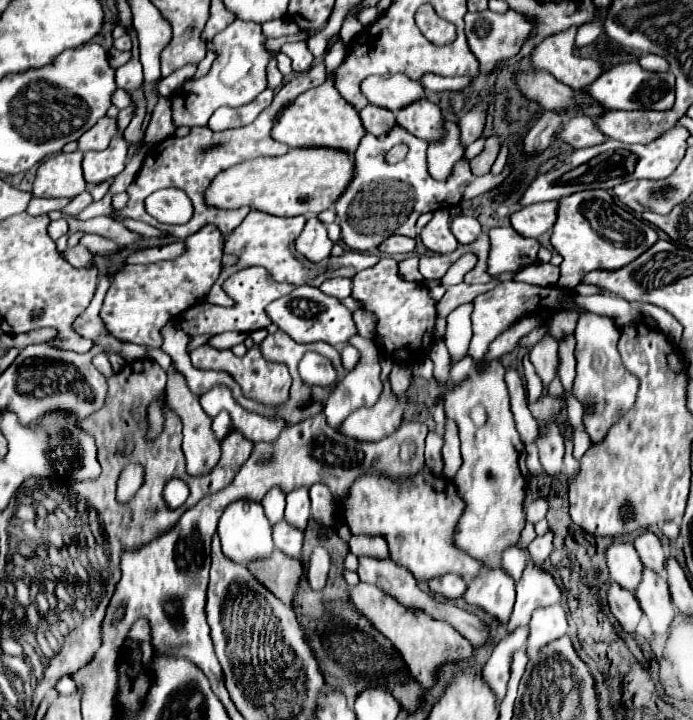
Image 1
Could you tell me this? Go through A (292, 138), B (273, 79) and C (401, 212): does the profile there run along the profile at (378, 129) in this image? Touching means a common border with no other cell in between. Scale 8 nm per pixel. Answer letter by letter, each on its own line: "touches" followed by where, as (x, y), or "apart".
A: touches (361, 121)
B: apart
C: touches (381, 135)

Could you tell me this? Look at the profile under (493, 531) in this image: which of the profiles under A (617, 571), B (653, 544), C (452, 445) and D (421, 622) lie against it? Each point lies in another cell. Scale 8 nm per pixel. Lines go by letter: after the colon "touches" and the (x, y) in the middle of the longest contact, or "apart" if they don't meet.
A: apart
B: apart
C: touches (459, 445)
D: apart

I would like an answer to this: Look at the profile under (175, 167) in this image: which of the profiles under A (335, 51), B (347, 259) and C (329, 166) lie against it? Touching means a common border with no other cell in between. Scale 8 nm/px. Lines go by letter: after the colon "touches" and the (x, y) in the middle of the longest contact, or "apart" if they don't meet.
A: touches (325, 69)
B: touches (238, 224)
C: touches (231, 167)

